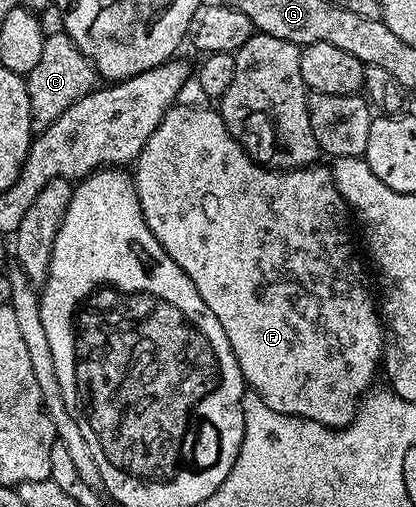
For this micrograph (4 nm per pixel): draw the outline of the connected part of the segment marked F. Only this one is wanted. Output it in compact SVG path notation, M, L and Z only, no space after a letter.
M174 104L163 116L159 128L151 132L147 144L137 157L135 169L131 177L133 187L137 190L137 199L143 212L143 220L147 220L147 228L163 244L167 256L191 276L191 284L203 296L203 304L215 312L215 320L223 324L223 332L227 332L227 340L231 344L231 352L235 352L235 360L239 360L239 368L245 377L246 387L256 397L267 404L276 414L295 416L302 420L315 420L324 426L340 428L348 426L356 416L366 394L374 385L373 377L379 374L383 366L383 355L387 335L383 329L383 319L379 313L375 294L369 291L365 283L365 270L361 267L361 258L357 255L357 246L353 243L353 230L349 227L351 211L345 205L343 196L339 196L339 188L335 188L332 169L328 165L314 164L295 170L271 170L260 166L241 145L231 136L227 124L216 109L208 110L208 105L182 106Z

